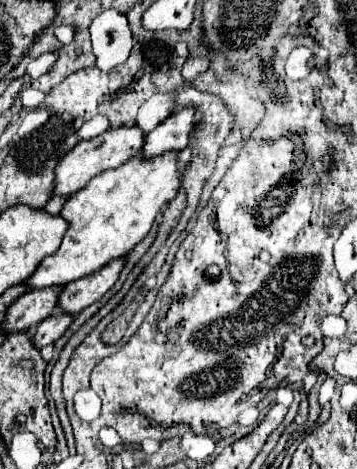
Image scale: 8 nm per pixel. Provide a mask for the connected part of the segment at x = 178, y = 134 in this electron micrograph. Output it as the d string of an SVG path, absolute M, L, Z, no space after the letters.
M187 106L177 110L145 136L143 156L153 158L169 150L183 150L189 144L189 134L193 128L195 128L195 108Z

